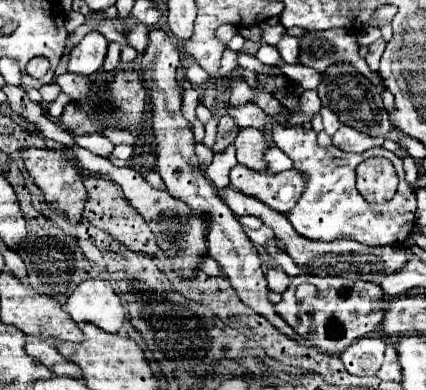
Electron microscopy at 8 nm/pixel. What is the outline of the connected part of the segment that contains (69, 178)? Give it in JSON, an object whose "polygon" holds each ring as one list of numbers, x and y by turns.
{"polygon":[[30,148,24,149,22,152,24,158,24,166,30,172,30,176,34,178,34,182,40,186,40,190,44,192,46,202,52,204,52,208,58,208,62,214,66,214,70,220,78,222,82,218,82,210,84,210,84,202,86,202,86,188,80,182,78,170,70,163,62,151,54,151,49,148]]}

